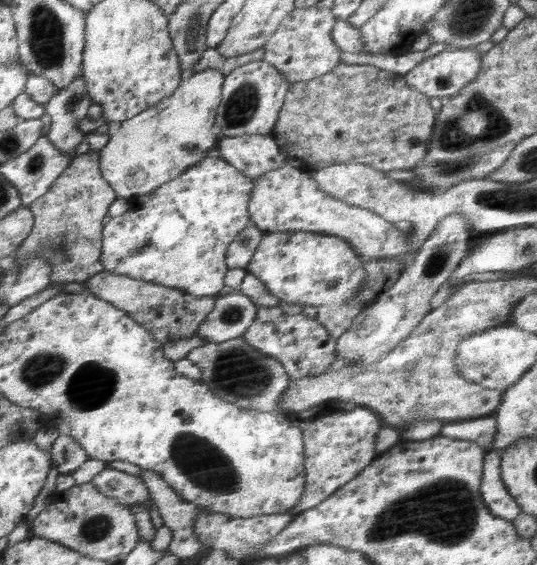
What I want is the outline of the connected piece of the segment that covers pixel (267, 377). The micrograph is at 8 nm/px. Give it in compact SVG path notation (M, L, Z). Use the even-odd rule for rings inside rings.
M245 338L215 343L207 342L192 349L186 358L201 369L202 380L217 397L227 399L241 409L257 409L261 412L278 411L284 394L291 387L291 378L284 364L253 348Z

